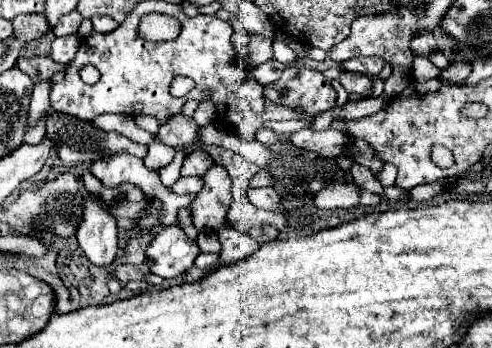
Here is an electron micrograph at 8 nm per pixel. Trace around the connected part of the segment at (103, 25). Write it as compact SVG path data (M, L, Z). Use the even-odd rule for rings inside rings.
M93 16L91 22L93 22L93 30L101 32L101 34L107 34L107 32L111 32L111 30L115 30L119 26L115 20L111 20L107 16Z

